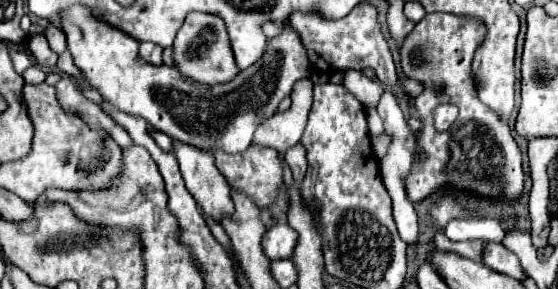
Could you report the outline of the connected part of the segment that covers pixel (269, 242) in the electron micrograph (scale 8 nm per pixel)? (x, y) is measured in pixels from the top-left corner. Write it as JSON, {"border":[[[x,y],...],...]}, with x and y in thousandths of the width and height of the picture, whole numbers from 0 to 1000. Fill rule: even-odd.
{"border":[[[495,772],[470,820],[470,862],[480,896],[520,896],[530,855],[530,799],[520,799],[513,772]]]}

